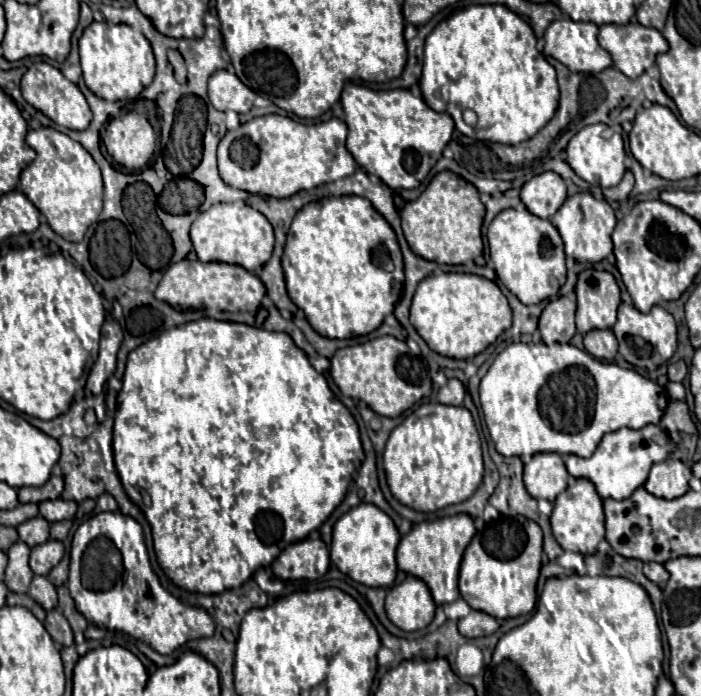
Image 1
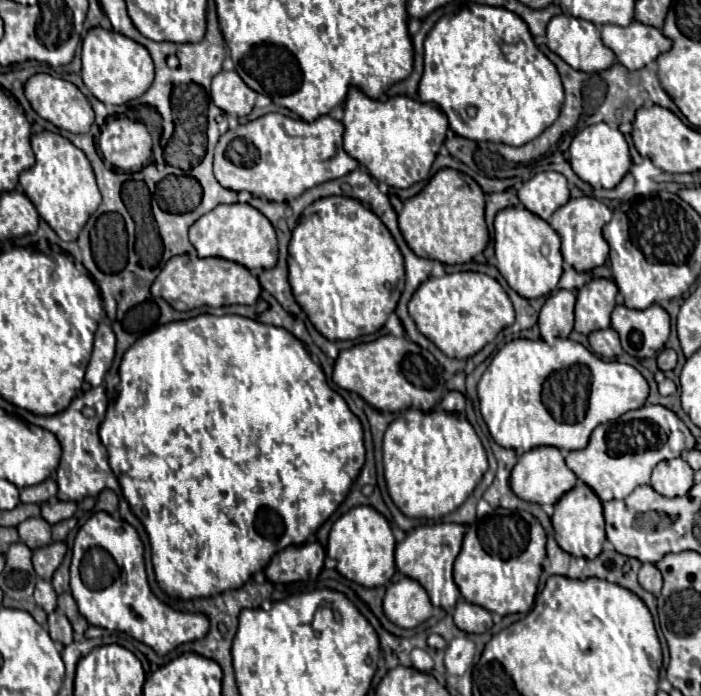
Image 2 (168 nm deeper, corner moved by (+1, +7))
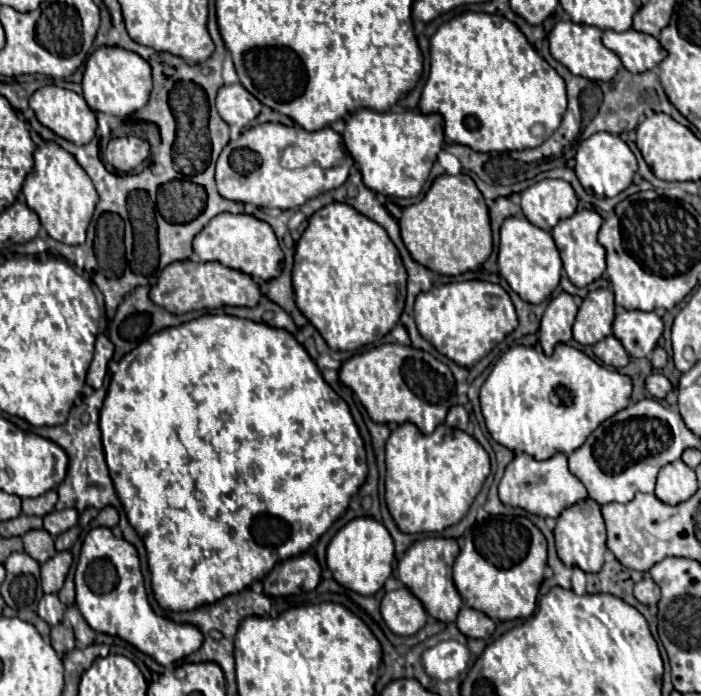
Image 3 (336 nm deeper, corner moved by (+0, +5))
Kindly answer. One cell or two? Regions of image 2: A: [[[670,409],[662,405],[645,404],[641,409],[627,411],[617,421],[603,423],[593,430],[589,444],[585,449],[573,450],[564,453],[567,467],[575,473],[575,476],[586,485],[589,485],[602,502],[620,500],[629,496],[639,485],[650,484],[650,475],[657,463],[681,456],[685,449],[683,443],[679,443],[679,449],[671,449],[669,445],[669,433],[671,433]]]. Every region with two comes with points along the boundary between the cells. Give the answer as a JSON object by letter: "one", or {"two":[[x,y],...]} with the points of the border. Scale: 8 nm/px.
{"A":"one"}

